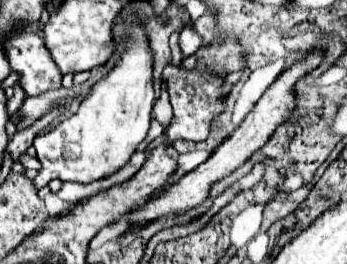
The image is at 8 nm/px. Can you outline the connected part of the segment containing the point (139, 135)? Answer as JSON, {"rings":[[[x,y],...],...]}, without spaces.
{"rings":[[[135,22],[129,26],[129,40],[123,58],[103,80],[99,80],[89,90],[79,110],[69,120],[61,120],[53,130],[33,140],[37,160],[43,166],[35,178],[37,188],[43,188],[53,178],[63,182],[91,184],[115,174],[129,162],[149,132],[151,108],[155,102],[151,86],[151,62],[147,36]]]}

